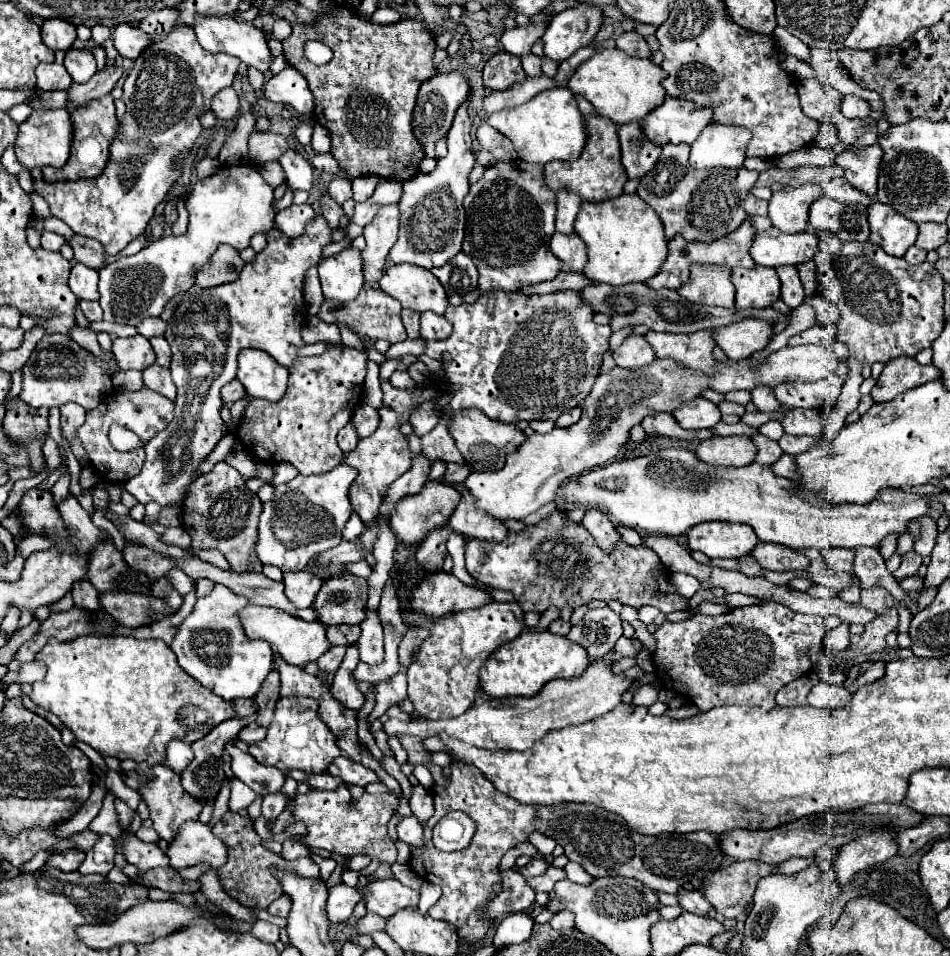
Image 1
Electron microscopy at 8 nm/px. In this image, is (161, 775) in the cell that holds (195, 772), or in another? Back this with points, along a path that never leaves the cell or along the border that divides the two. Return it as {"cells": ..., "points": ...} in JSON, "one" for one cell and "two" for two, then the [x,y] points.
{"cells":"two","points":[[180,773],[181,784],[185,792],[188,792],[193,798],[204,803]]}

